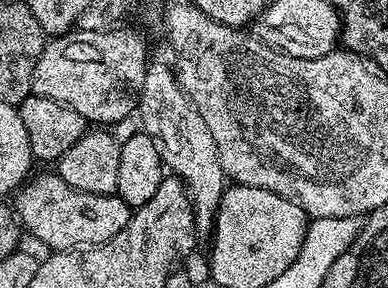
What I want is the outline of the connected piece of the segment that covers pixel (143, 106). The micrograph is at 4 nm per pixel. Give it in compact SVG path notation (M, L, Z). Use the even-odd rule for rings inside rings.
M154 61L148 65L143 87L138 92L136 117L142 120L141 132L156 135L163 166L186 186L192 206L194 233L199 238L211 238L222 198L224 174L216 155L216 142L212 140L204 119L200 119L200 111L196 111L167 62L165 65L162 61Z

